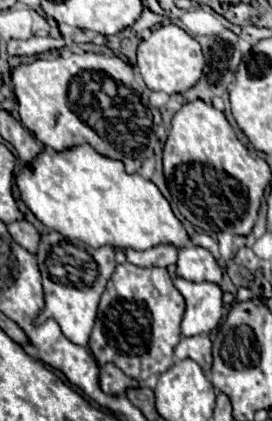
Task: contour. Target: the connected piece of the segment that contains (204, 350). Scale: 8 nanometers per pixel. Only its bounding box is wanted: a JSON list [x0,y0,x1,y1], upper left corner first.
[174,334,212,374]

